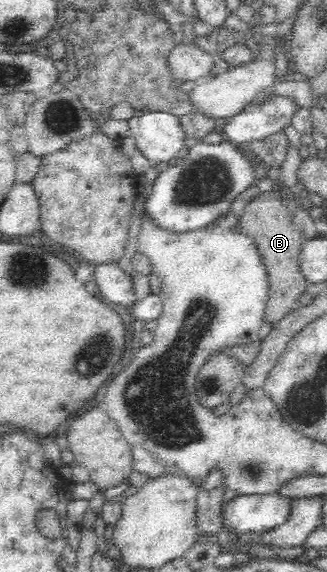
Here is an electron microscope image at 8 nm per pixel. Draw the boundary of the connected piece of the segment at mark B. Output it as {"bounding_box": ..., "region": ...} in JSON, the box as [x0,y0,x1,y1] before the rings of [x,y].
{"bounding_box":[242,186,308,325],"region":[[[278,186],[271,191],[263,192],[256,201],[246,205],[242,214],[242,233],[251,237],[266,268],[269,290],[263,318],[266,323],[274,325],[286,317],[292,309],[297,308],[300,295],[307,291],[308,281],[301,272],[299,262],[306,239],[294,228],[291,208],[282,200]]]}

